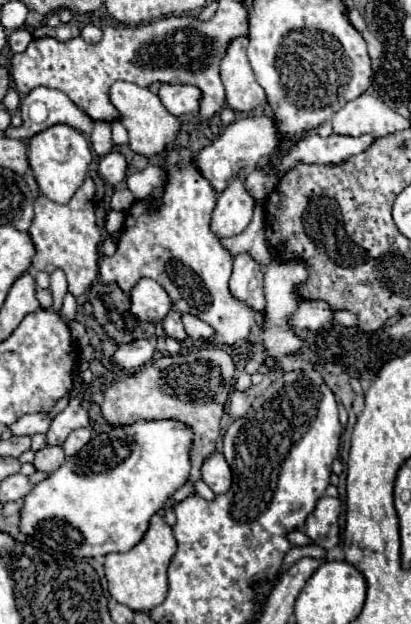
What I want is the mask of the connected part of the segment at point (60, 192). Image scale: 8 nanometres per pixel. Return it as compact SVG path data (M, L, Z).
M55 124L35 134L29 142L29 164L39 184L39 190L47 198L59 204L69 202L75 190L83 184L83 180L87 178L91 160L93 160L93 154L91 154L91 146L85 140L85 136L67 124Z

